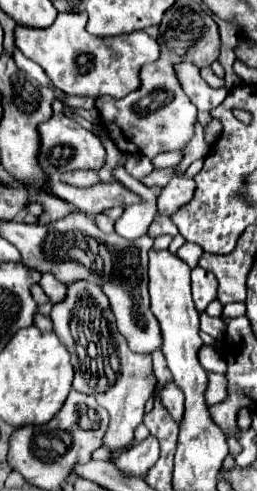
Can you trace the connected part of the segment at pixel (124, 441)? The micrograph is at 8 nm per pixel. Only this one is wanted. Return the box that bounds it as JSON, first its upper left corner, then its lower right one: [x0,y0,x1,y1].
[50,281,156,457]

